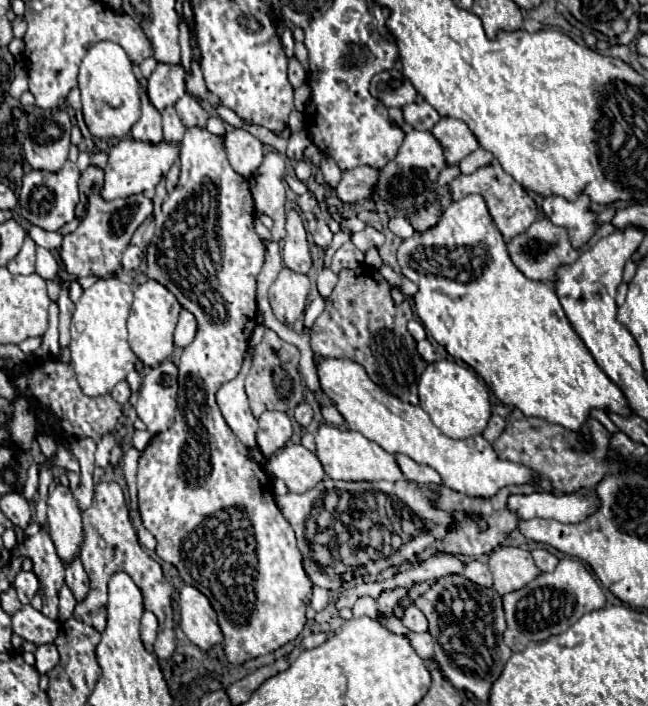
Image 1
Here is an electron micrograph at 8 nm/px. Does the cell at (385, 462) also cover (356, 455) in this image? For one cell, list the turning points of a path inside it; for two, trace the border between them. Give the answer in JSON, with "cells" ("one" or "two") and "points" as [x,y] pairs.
{"cells":"one","points":[[356,459]]}

